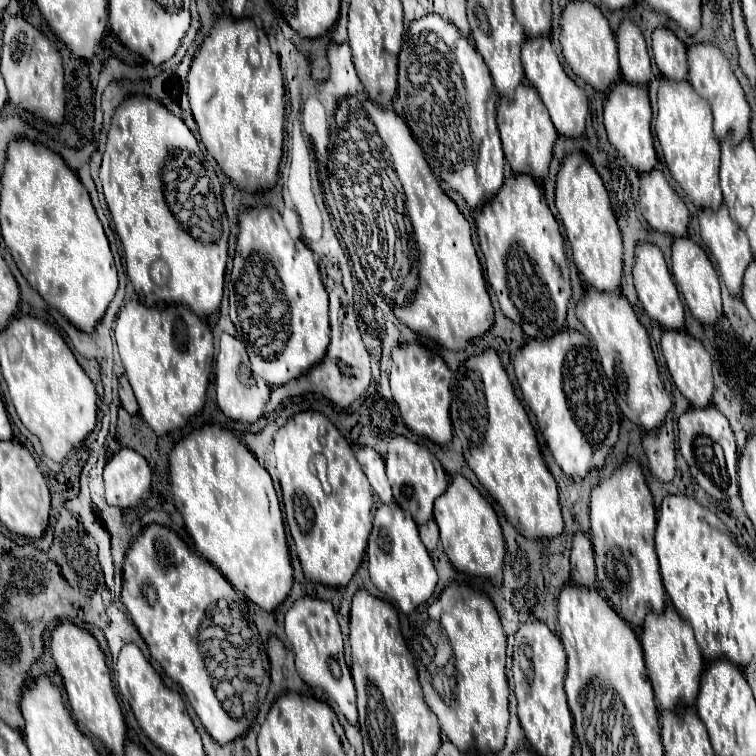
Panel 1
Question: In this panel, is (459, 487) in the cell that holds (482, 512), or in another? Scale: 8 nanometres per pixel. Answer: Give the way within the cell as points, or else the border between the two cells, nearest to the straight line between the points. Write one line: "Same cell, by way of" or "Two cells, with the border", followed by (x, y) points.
Same cell, by way of (472, 501)

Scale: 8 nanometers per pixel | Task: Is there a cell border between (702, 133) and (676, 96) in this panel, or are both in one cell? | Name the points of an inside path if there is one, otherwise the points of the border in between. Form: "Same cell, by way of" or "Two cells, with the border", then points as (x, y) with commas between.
Same cell, by way of (689, 115)

